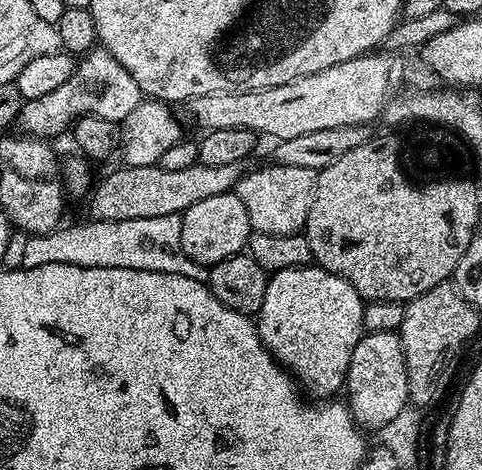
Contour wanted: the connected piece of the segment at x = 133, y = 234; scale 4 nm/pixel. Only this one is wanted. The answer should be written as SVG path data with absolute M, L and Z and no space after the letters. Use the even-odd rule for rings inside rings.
M179 214L154 216L142 220L117 222L85 221L85 226L57 228L51 234L33 234L26 240L23 268L42 264L74 264L86 268L134 268L150 272L170 272L190 276L190 280L208 281L209 267L200 266L186 256L182 248L182 220Z

